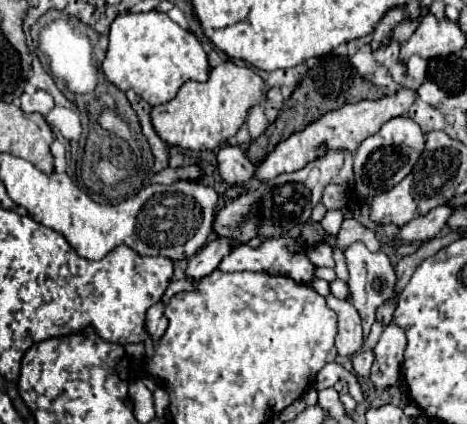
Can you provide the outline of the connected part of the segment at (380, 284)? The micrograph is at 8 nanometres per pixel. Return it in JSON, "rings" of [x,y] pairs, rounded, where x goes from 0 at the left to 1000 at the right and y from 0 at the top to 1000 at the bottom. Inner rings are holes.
{"rings":[[[762,571],[737,590],[741,618],[745,618],[745,642],[749,642],[749,689],[754,689],[754,717],[775,745],[777,797],[784,800],[797,764],[803,759],[805,731],[844,703],[848,693],[848,642],[844,623],[822,594],[792,594],[775,571]]]}

